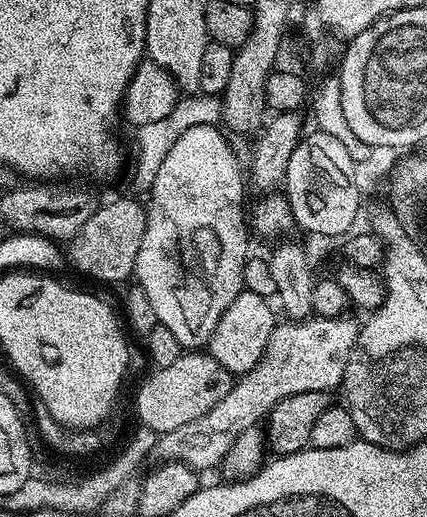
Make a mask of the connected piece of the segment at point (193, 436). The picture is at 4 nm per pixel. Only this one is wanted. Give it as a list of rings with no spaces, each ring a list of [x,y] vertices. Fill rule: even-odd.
[[[311,315],[306,318],[304,321],[291,321],[289,319],[283,320],[282,322],[275,324],[274,330],[272,331],[272,335],[268,341],[268,347],[264,351],[264,355],[260,359],[260,363],[255,367],[252,371],[239,376],[237,380],[234,382],[234,386],[230,388],[228,391],[228,395],[224,395],[224,399],[220,399],[220,403],[216,403],[216,407],[212,407],[212,411],[208,411],[208,415],[200,415],[200,419],[192,419],[192,423],[184,423],[184,427],[176,427],[176,431],[168,431],[167,433],[161,434],[158,439],[158,443],[156,446],[156,453],[159,458],[169,459],[171,461],[182,461],[185,465],[190,466],[191,469],[195,471],[203,471],[202,469],[210,469],[213,465],[216,467],[221,466],[223,461],[232,447],[233,443],[235,443],[236,439],[244,430],[248,428],[252,428],[259,424],[261,417],[262,420],[269,414],[270,410],[274,408],[276,403],[280,403],[285,397],[291,397],[292,395],[300,395],[304,391],[320,391],[321,393],[330,393],[331,391],[337,390],[339,386],[342,384],[342,380],[344,379],[344,371],[348,367],[348,359],[352,355],[352,351],[354,350],[354,345],[358,341],[358,330],[360,328],[359,322],[356,320],[353,321],[350,318],[350,315],[343,315],[340,317],[320,317],[317,315]]]

